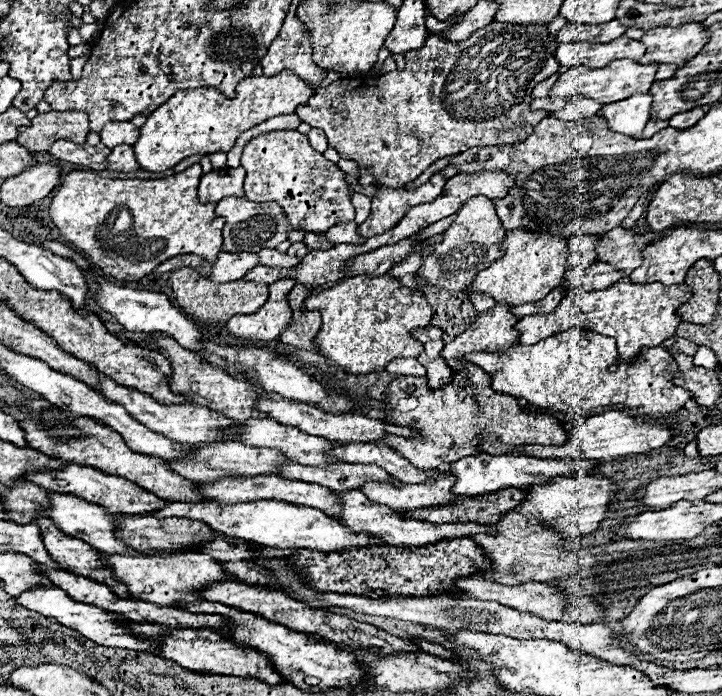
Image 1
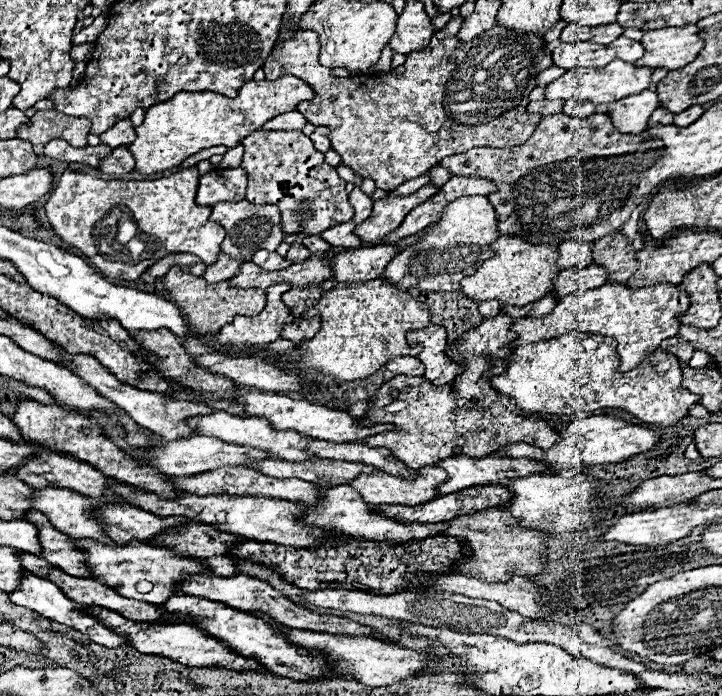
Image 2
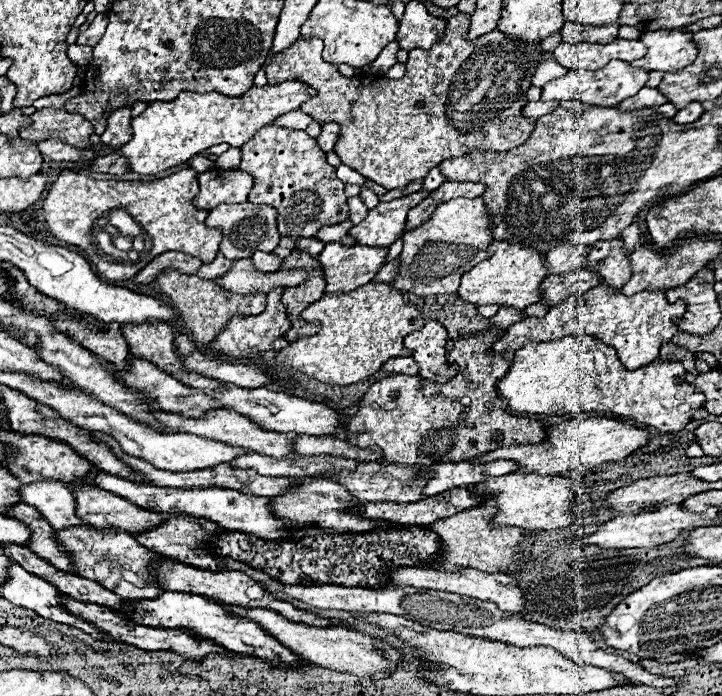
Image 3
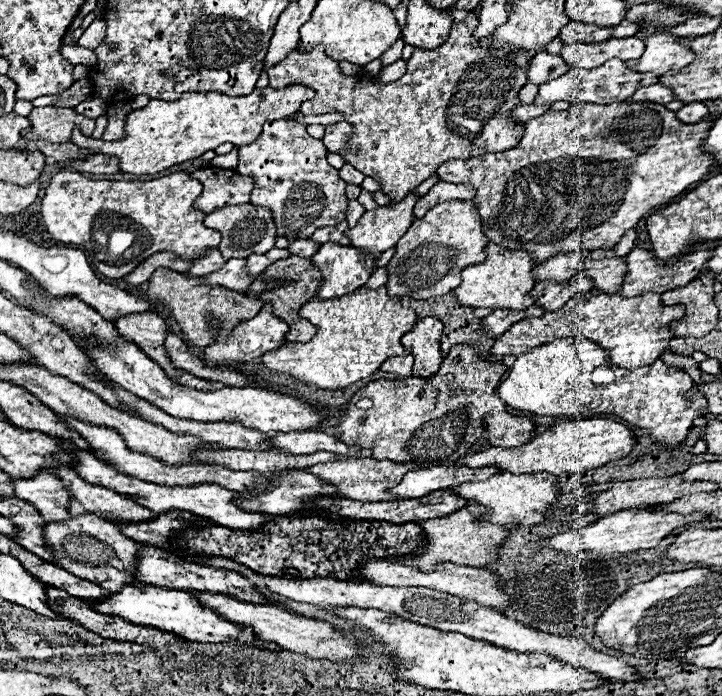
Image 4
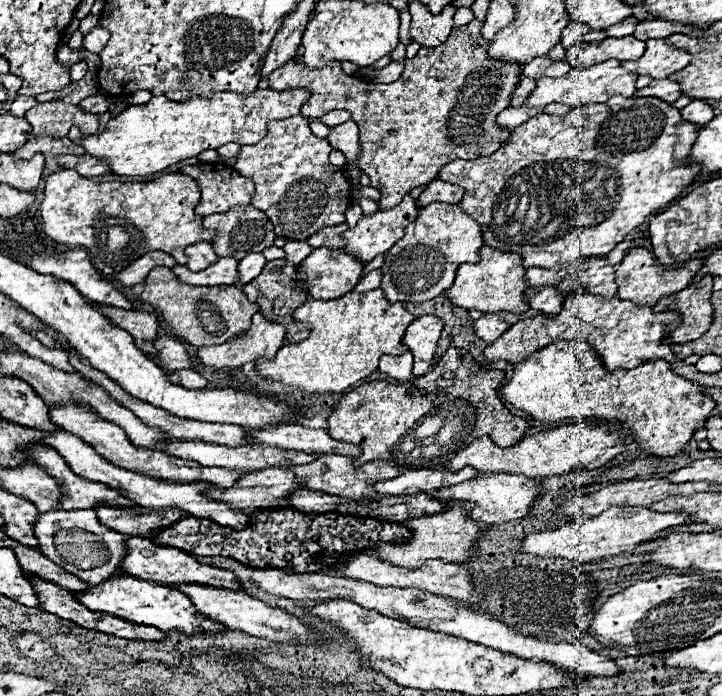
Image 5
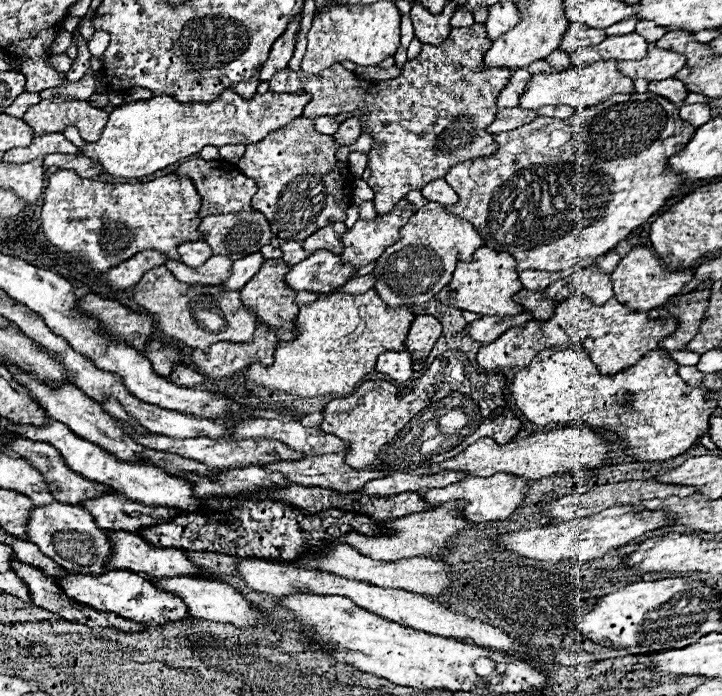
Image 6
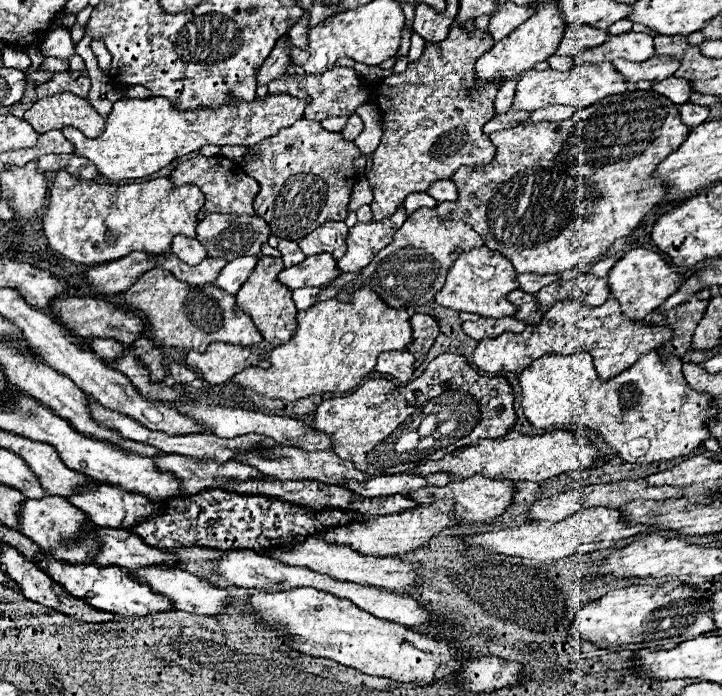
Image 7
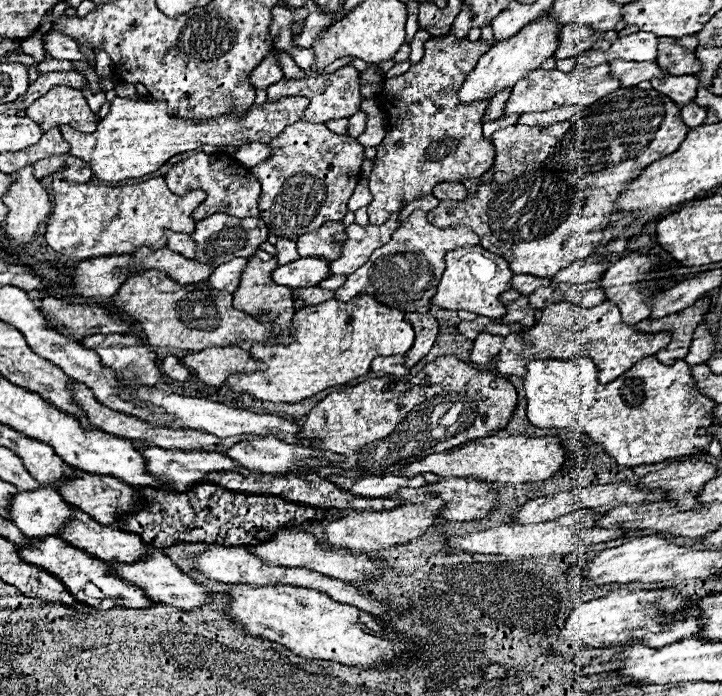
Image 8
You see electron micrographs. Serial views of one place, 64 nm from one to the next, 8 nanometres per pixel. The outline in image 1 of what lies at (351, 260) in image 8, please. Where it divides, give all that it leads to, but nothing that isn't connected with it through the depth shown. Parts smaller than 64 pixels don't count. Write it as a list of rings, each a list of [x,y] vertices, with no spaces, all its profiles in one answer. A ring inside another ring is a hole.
[[[442,172],[432,174],[432,178],[414,188],[388,188],[388,186],[380,186],[372,198],[372,210],[370,216],[364,224],[358,226],[358,232],[364,238],[372,238],[376,234],[382,234],[390,228],[394,228],[394,224],[398,224],[398,220],[412,208],[418,204],[426,204],[434,198],[438,198],[444,192],[444,184],[446,178]]]

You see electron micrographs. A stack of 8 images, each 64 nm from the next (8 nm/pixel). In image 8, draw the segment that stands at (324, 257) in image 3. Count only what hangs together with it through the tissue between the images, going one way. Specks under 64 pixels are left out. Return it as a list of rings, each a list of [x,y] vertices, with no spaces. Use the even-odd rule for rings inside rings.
[[[300,258],[272,272],[272,280],[288,288],[318,286],[326,278],[330,278],[330,262],[324,258]]]

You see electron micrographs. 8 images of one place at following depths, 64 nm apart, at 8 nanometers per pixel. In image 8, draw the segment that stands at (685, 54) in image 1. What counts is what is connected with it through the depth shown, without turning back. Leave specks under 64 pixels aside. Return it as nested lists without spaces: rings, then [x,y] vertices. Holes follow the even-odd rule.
[[[612,60],[610,70],[612,70],[612,76],[618,76],[622,86],[636,86],[642,80],[652,80],[652,78],[660,78],[668,74],[668,70],[658,66],[656,62]]]

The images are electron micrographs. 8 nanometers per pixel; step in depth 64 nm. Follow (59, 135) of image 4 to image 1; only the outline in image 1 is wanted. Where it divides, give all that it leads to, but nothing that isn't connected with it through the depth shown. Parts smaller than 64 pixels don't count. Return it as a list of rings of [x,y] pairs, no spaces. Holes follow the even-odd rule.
[[[56,112],[38,114],[32,126],[22,126],[18,144],[26,146],[30,152],[48,152],[50,144],[56,140],[74,140],[84,144],[88,136],[88,116],[84,112]]]

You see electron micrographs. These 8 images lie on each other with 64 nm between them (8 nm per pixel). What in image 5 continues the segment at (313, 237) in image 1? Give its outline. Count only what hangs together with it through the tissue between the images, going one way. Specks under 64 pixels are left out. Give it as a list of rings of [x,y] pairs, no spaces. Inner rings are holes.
[[[288,240],[286,246],[284,246],[284,252],[286,252],[286,260],[294,262],[294,264],[300,264],[314,248],[304,242],[304,240]]]

